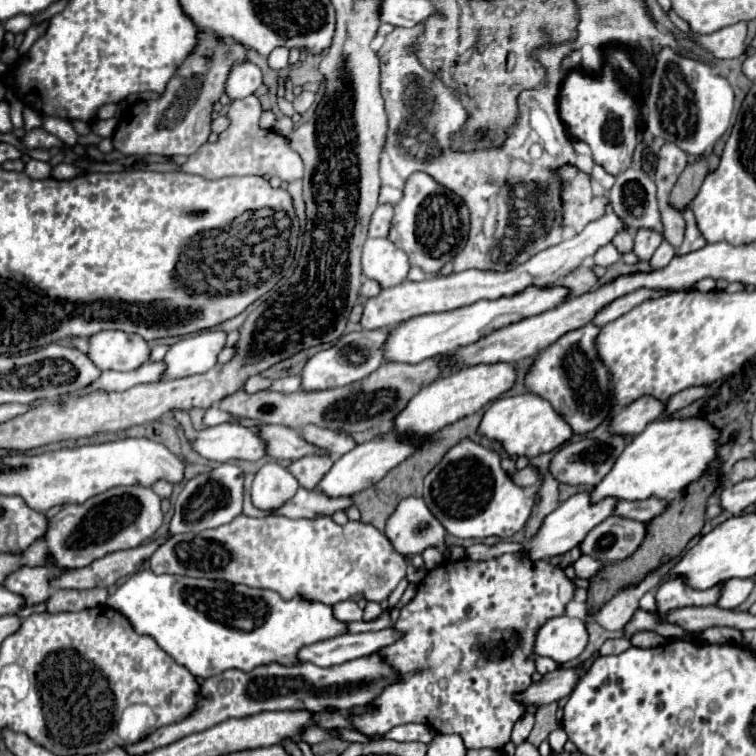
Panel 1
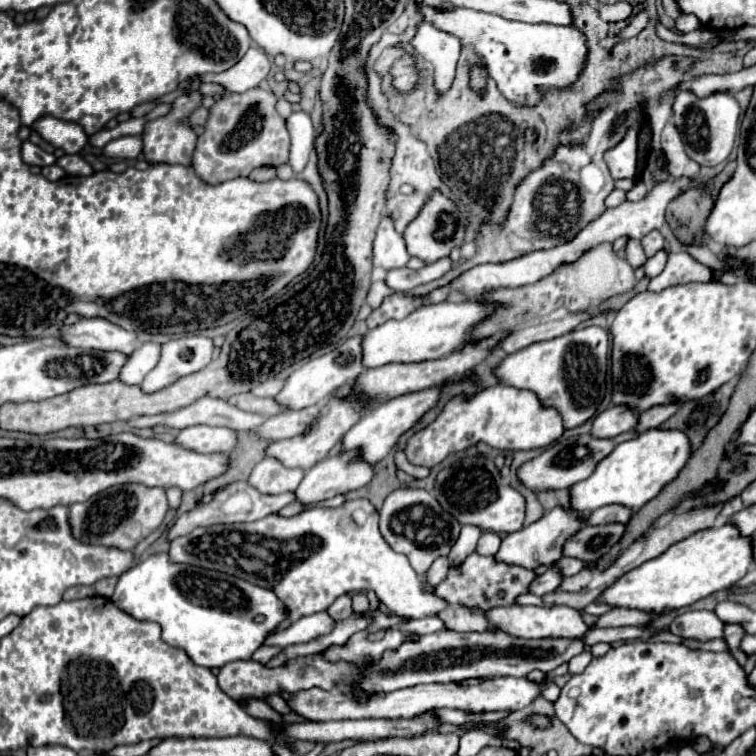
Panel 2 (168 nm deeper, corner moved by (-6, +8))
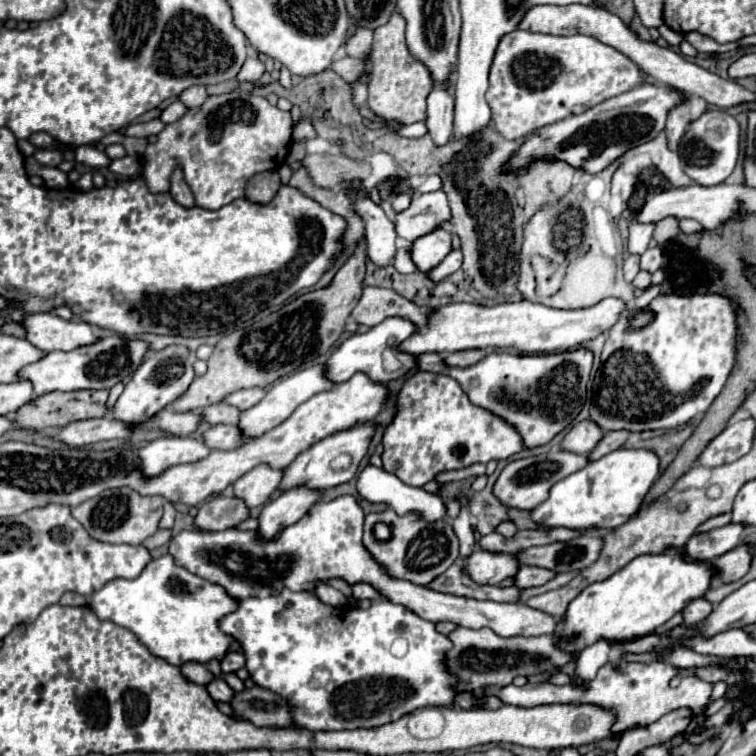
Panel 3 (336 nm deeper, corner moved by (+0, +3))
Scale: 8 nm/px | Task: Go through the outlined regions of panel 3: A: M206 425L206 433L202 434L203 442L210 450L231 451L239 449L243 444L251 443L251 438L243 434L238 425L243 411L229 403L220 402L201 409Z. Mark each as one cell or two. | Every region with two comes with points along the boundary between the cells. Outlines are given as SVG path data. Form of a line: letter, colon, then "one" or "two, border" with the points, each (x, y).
A: two, border (237, 424), (219, 423), (206, 427)

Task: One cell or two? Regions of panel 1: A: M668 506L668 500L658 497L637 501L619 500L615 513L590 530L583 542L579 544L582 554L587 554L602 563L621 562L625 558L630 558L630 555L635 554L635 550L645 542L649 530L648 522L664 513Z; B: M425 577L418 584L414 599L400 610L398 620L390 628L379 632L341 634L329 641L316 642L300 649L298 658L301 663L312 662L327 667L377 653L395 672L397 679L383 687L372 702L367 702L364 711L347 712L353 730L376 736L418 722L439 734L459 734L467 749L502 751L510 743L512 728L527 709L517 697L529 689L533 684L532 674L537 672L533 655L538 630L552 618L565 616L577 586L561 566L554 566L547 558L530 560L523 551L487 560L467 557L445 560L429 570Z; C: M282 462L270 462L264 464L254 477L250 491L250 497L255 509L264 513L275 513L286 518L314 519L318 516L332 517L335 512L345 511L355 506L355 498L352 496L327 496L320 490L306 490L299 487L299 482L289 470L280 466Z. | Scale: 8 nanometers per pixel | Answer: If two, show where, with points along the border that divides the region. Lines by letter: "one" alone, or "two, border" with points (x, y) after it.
A: two, border (615, 513), (640, 519), (647, 523)
B: two, border (393, 624), (394, 629), (400, 636), (387, 645), (382, 646), (377, 652)
C: two, border (299, 487), (287, 501), (275, 512)

